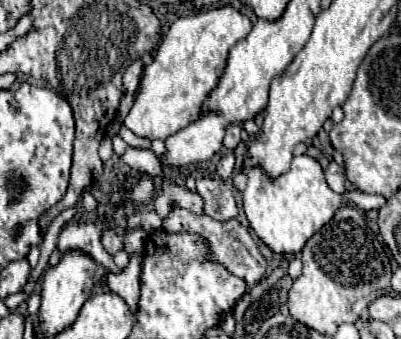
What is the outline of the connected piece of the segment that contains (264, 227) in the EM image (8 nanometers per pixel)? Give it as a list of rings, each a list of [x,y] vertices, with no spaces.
[[[307,154],[293,156],[291,170],[277,178],[269,178],[261,166],[255,166],[247,176],[247,188],[243,190],[243,210],[251,222],[251,228],[277,254],[301,252],[305,242],[321,230],[343,204],[351,204],[359,210],[373,210],[381,208],[385,198],[357,190],[335,194],[325,182],[321,164]]]

